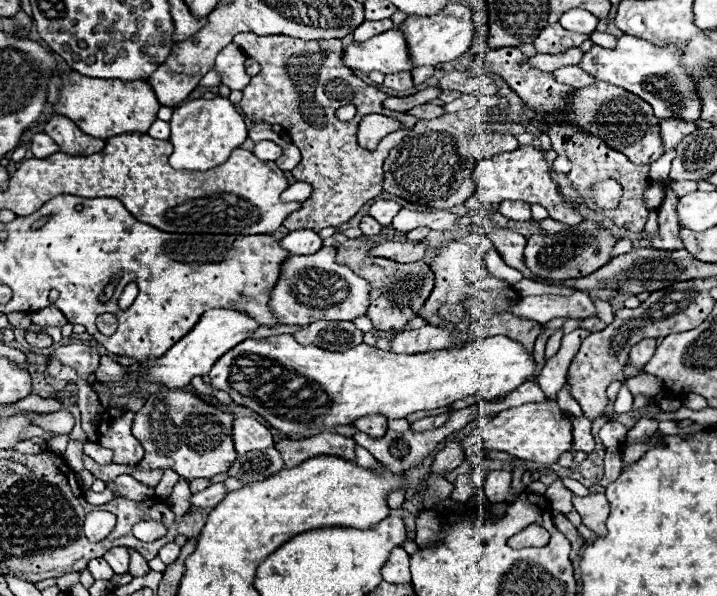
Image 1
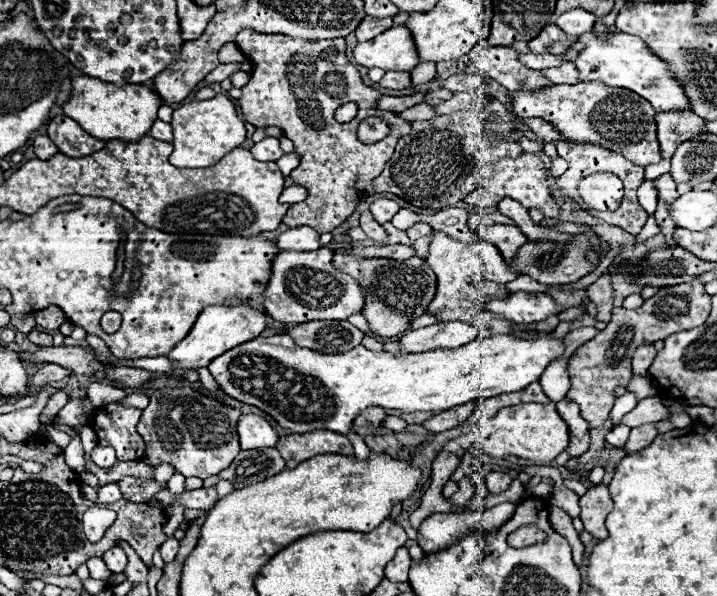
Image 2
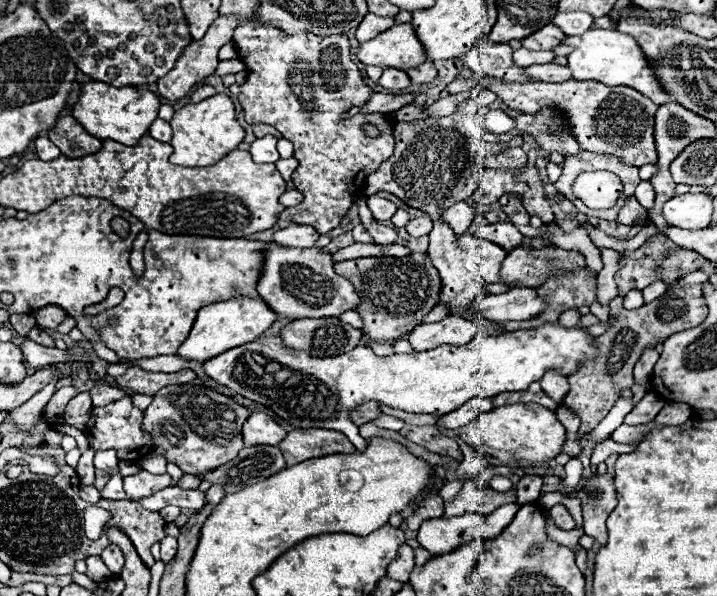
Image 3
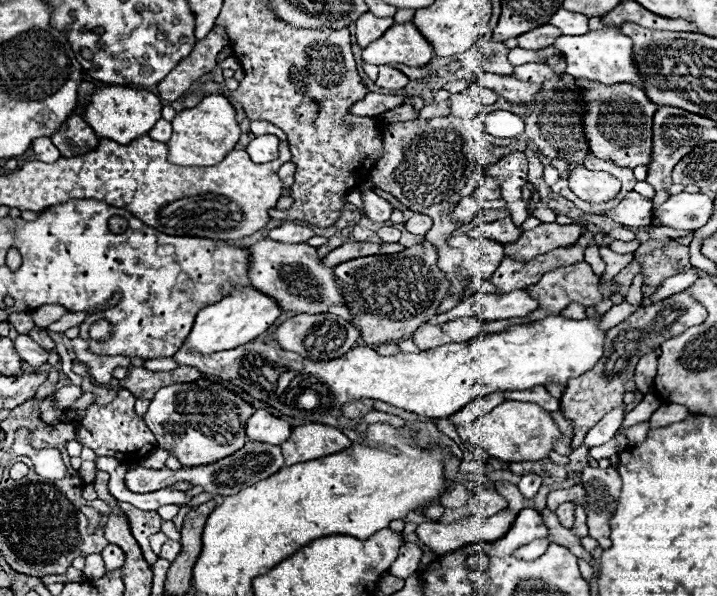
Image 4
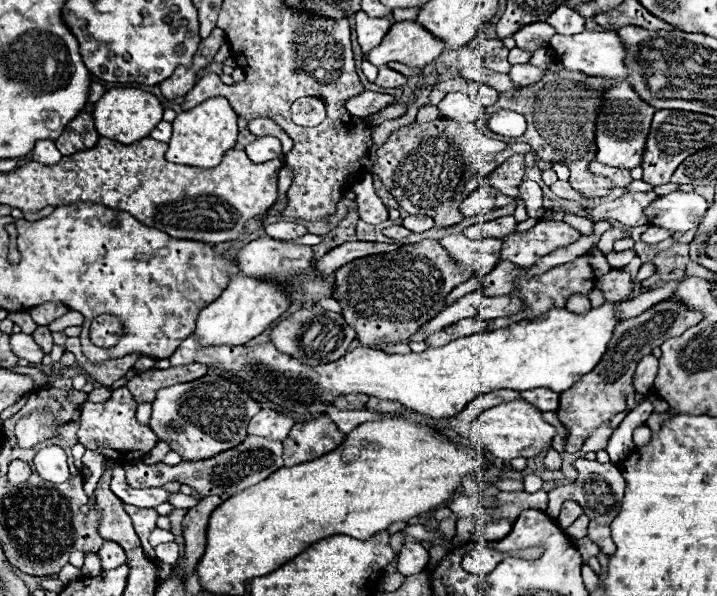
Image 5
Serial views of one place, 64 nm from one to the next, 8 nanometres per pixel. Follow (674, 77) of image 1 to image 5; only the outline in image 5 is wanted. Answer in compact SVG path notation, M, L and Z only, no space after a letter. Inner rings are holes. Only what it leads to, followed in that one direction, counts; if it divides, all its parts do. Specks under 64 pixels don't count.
M584 30L580 34L554 34L548 42L548 48L554 52L556 62L564 64L568 70L578 70L588 76L604 76L604 78L626 78L626 68L624 68L624 46L622 40L618 38L616 32L612 30Z

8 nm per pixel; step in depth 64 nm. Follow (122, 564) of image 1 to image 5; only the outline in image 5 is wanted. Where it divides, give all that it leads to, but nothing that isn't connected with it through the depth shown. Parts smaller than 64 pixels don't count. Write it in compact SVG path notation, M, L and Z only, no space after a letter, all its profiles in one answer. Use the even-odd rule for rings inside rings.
M104 540L102 548L98 550L98 556L102 560L102 568L104 570L114 570L118 566L122 566L126 562L126 554L122 550L122 546L110 542L110 540Z

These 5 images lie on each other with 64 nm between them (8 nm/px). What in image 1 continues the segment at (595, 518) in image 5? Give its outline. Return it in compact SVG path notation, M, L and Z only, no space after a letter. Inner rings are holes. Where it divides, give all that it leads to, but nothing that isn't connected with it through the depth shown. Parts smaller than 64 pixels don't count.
M588 494L588 496L574 496L574 506L582 516L582 524L586 524L596 536L606 534L606 518L610 514L610 504L606 494Z

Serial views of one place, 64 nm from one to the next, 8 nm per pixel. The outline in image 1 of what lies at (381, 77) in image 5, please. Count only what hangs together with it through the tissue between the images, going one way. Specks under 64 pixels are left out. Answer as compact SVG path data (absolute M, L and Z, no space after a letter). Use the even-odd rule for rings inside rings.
M398 72L398 74L388 74L384 80L384 86L392 90L406 90L406 88L412 88L414 84L412 84L410 72Z

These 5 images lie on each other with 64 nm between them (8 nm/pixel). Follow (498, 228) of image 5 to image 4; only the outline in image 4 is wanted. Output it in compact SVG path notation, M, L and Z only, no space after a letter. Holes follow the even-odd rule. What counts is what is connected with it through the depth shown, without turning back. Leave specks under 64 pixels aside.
M502 218L502 220L496 220L496 222L484 222L468 234L474 236L474 238L482 236L482 238L498 240L500 244L508 244L508 242L514 242L520 236L520 232L522 230L518 226L514 226L514 222L510 218Z

